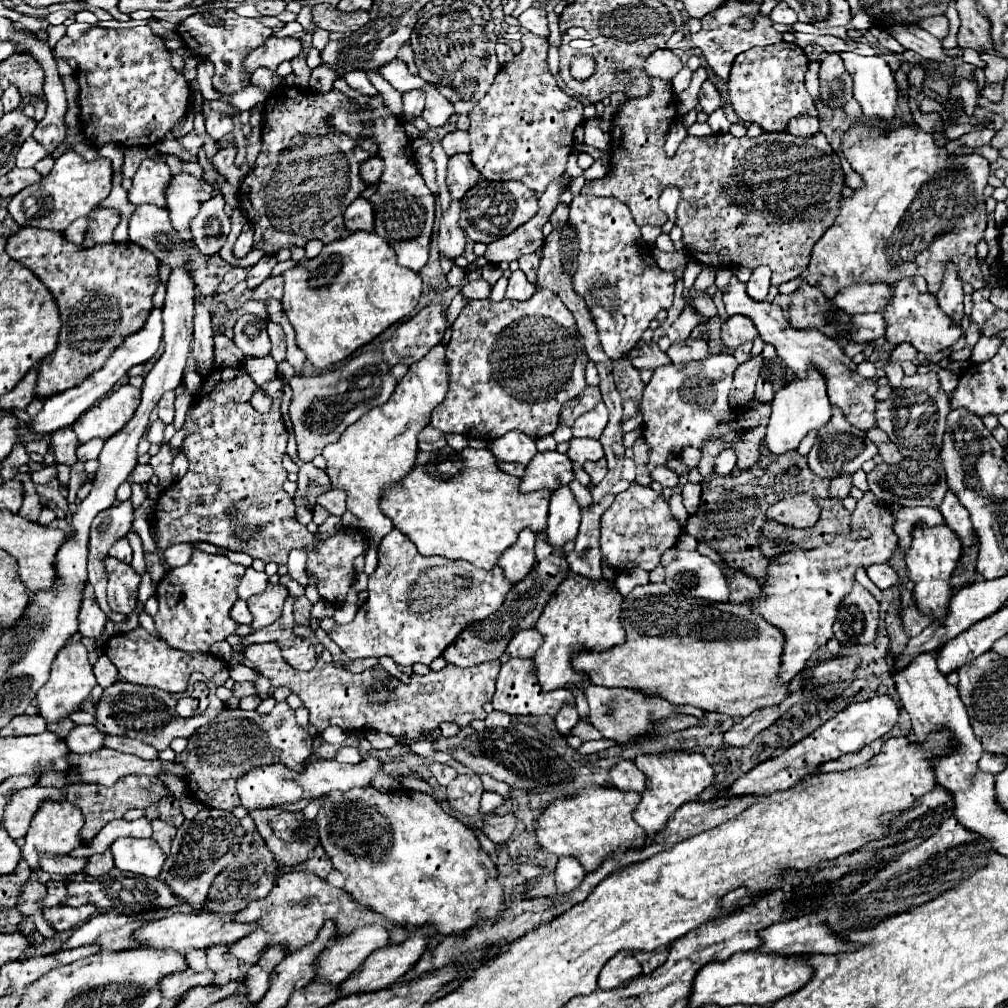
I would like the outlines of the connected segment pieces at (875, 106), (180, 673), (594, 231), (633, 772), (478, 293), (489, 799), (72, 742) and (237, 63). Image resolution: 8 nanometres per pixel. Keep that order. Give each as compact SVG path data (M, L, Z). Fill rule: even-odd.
M842 53L840 57L854 79L854 99L860 103L862 113L866 117L892 121L898 105L898 89L888 63L880 55L864 57Z
M136 627L130 633L122 633L122 635L114 635L108 639L106 643L106 655L108 659L116 665L118 669L118 677L122 681L130 681L130 683L138 683L138 685L150 685L150 687L158 687L162 691L168 693L182 693L188 685L188 677L194 671L204 671L210 673L210 661L212 657L202 655L202 653L184 653L178 649L172 649L166 645L166 641L158 639L150 633L146 633L146 629Z
M576 195L570 205L570 223L576 229L580 251L578 251L578 271L574 275L574 291L584 297L586 305L592 311L594 323L600 333L600 343L604 353L618 361L624 357L650 327L650 321L660 309L672 307L674 283L676 277L668 271L662 271L650 255L650 245L640 237L640 227L634 223L630 209L614 197L596 197L596 195Z
M620 761L610 771L610 781L620 791L636 791L640 795L646 791L646 777L632 761Z
M486 279L470 281L470 283L462 285L462 295L466 297L466 301L470 301L470 299L486 299L486 297L490 297L490 285L488 285Z
M493 791L484 792L480 801L482 801L480 803L480 815L488 815L488 813L492 813L496 809L496 805L502 803L502 796Z
M78 725L66 737L66 745L72 753L94 753L104 747L104 733L94 725Z
M226 9L200 11L200 13L188 17L184 23L178 25L178 35L196 55L214 63L214 67L216 67L214 89L222 91L222 93L234 93L234 91L248 87L250 81L246 81L244 57L266 41L264 27L256 19L238 17L236 13L226 11Z

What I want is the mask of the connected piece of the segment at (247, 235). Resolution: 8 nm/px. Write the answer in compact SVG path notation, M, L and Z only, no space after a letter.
M253 231L242 232L234 244L233 253L235 257L238 259L244 258L252 250L252 245Z

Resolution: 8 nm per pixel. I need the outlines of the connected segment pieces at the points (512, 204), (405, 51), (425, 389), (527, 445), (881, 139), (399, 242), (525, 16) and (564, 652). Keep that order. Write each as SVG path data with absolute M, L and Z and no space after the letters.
M486 181L476 183L462 199L460 199L460 229L472 239L490 243L494 237L504 237L512 233L518 225L526 223L538 211L538 197L524 183L518 181Z
M404 45L398 52L397 58L404 61L410 69L410 73L418 74L418 69L414 63L414 53L409 45Z
M438 343L428 351L426 359L410 365L408 373L398 381L392 397L384 405L374 407L362 419L346 427L340 439L326 445L322 451L322 457L328 463L326 471L330 475L332 487L340 487L348 493L346 509L358 517L360 529L374 533L376 545L394 527L390 517L386 517L380 509L382 493L386 487L394 487L414 469L418 455L418 435L430 423L432 409L448 393L446 347L448 345Z
M512 431L506 433L494 441L490 441L490 447L494 457L508 461L508 463L522 463L528 465L530 459L538 453L536 451L536 443L534 439L530 439L528 435L520 433L520 431Z
M856 125L842 137L842 151L852 169L862 175L864 187L842 201L840 215L814 245L810 265L804 271L810 285L818 287L828 299L834 299L840 289L854 283L896 283L906 277L922 275L936 295L942 283L944 263L954 261L962 281L968 281L974 289L984 287L976 245L984 237L988 221L982 191L988 183L990 163L982 155L950 155L944 147L936 147L932 135L910 129L908 125L892 127L888 131L884 131L884 127Z
M342 77L334 81L334 87L346 93L358 107L368 107L372 109L364 117L352 113L352 111L334 111L330 117L330 125L334 125L338 131L354 135L354 137L366 137L374 135L378 141L378 157L384 159L386 167L380 177L380 189L370 197L376 213L376 227L374 231L388 241L388 245L396 251L398 265L408 267L412 271L420 271L426 261L428 261L428 251L430 251L430 235L432 235L432 225L434 225L434 195L426 187L420 171L416 169L416 161L412 157L410 149L410 139L404 133L402 121L394 117L386 107L382 95L362 95L360 91L352 89Z
M530 7L526 9L520 17L520 27L534 33L534 35L540 35L544 39L548 39L548 21L546 21L546 11L544 9L538 9L538 7Z
M570 575L560 583L554 597L546 603L540 619L534 625L544 637L544 643L532 657L534 673L542 691L554 691L562 687L586 691L590 679L586 673L572 667L572 655L578 651L608 651L610 647L616 647L624 641L624 627L620 623L622 595L616 589L610 591L610 587L614 585L606 579L590 583L582 575Z

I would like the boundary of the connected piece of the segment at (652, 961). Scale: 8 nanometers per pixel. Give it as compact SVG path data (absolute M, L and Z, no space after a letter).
M664 947L664 949L660 949L660 951L656 951L646 963L642 963L642 967L644 967L644 973L650 973L652 969L656 969L658 965L662 965L664 961L666 961L666 955L668 955L668 949Z

